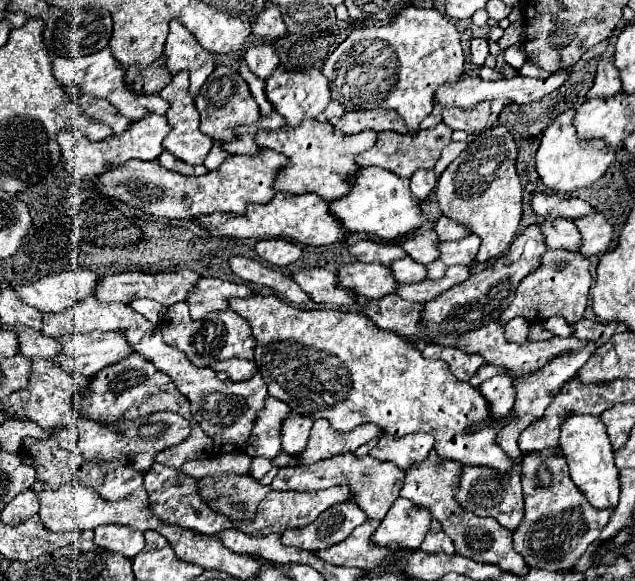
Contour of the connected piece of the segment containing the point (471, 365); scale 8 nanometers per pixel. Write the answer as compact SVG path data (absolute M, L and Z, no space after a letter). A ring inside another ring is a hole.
M428 344L422 352L426 358L434 358L434 360L444 360L448 362L452 374L464 382L468 382L476 370L484 364L484 358L480 354L468 354L462 352L460 348L454 346L440 346L440 344Z

